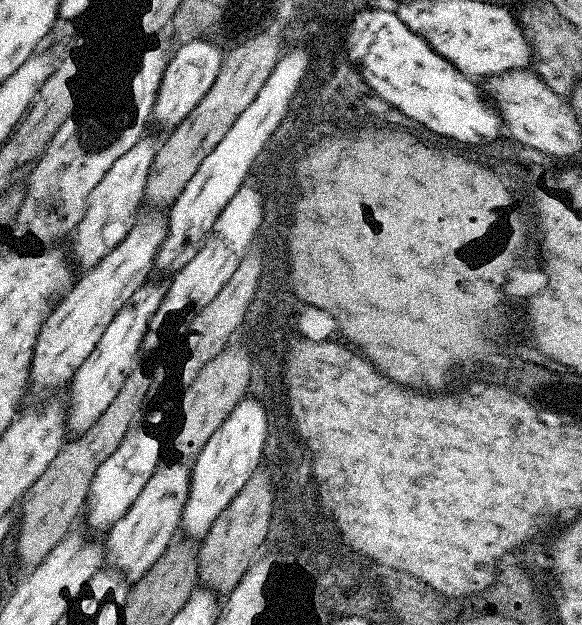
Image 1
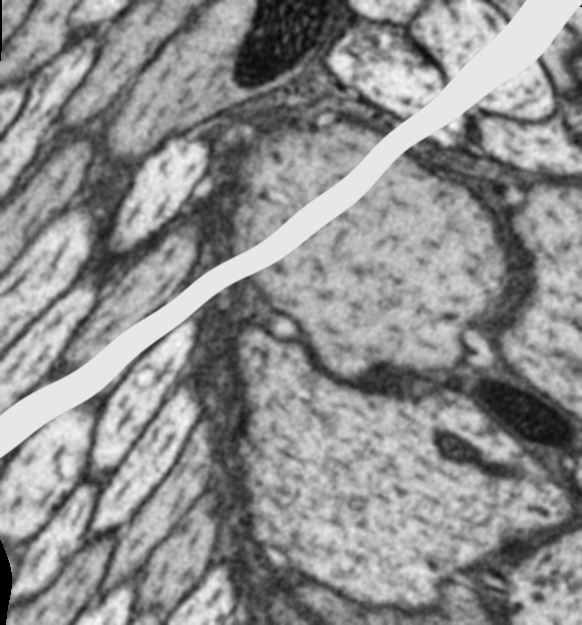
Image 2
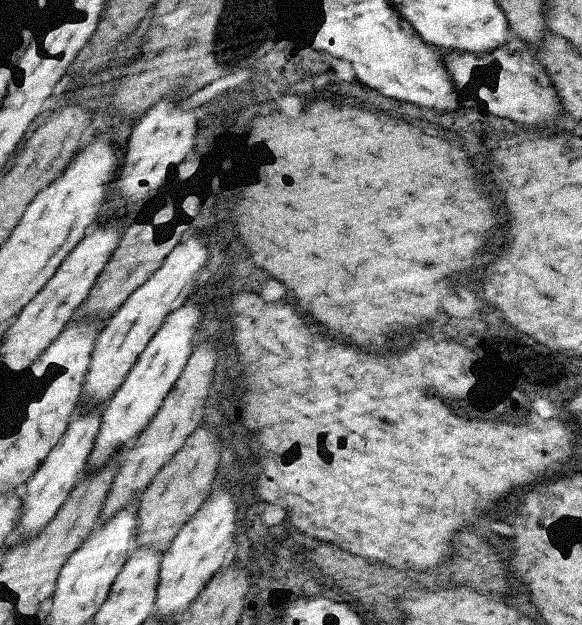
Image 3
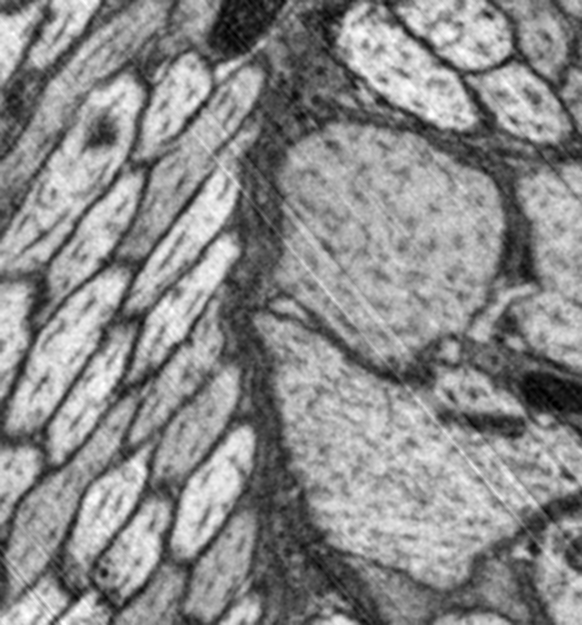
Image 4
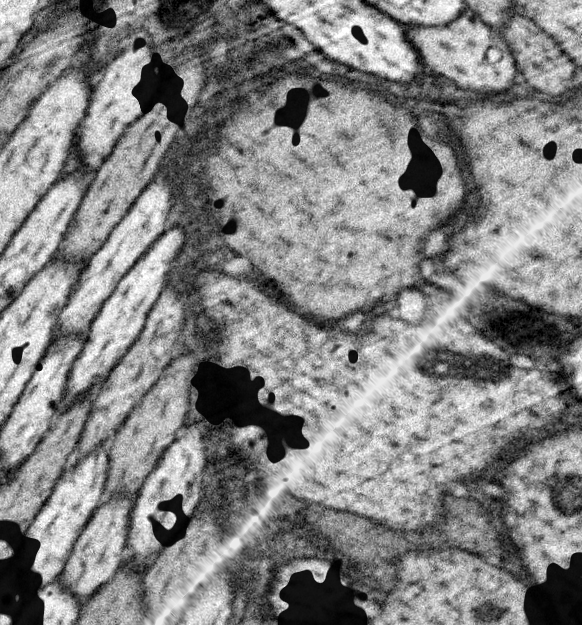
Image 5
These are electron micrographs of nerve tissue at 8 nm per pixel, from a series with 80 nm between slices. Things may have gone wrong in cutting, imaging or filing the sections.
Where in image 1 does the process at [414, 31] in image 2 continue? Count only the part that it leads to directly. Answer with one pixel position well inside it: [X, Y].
[484, 39]

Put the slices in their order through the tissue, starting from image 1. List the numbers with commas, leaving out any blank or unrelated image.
1, 4, 5, 3, 2

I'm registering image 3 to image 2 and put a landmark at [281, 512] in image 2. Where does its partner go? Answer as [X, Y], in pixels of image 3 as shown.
[266, 468]

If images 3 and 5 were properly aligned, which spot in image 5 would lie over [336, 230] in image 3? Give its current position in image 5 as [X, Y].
[287, 201]

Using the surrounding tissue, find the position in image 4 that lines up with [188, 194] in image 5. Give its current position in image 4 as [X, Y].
[227, 226]

